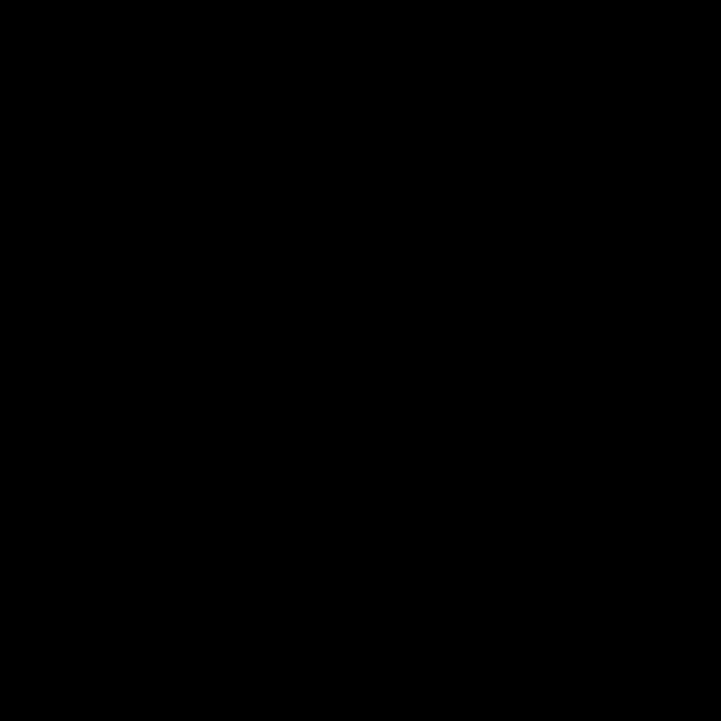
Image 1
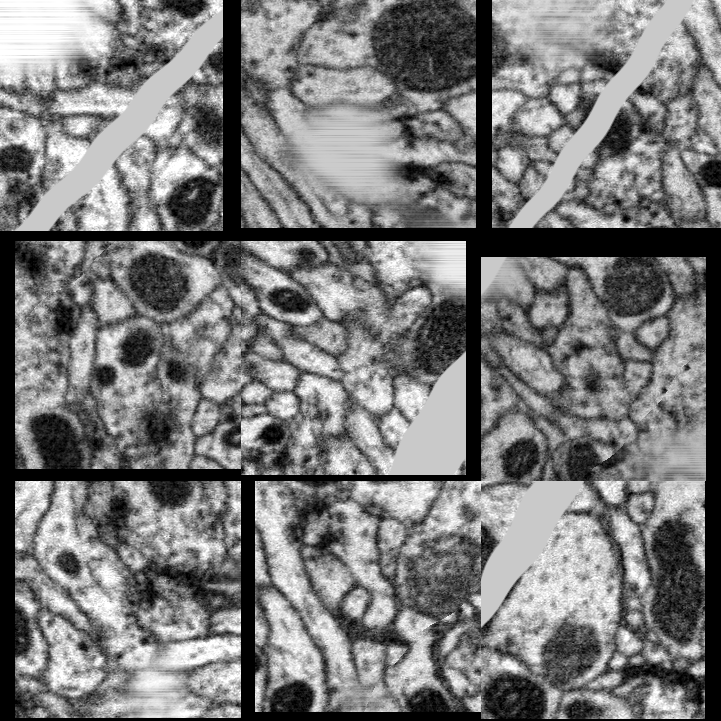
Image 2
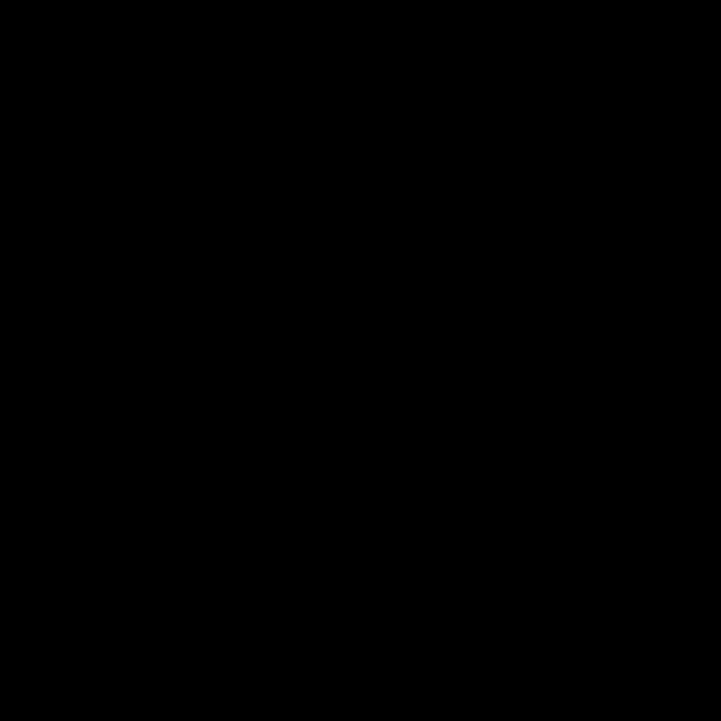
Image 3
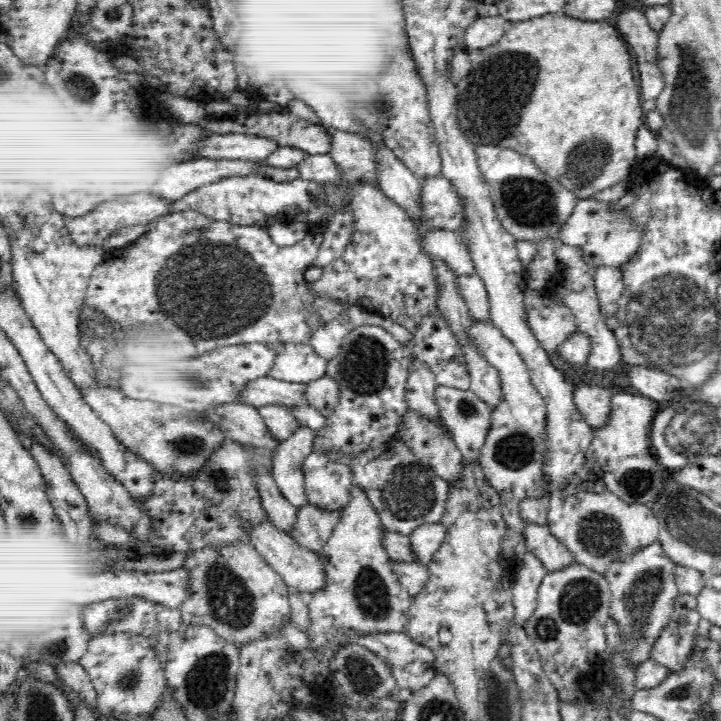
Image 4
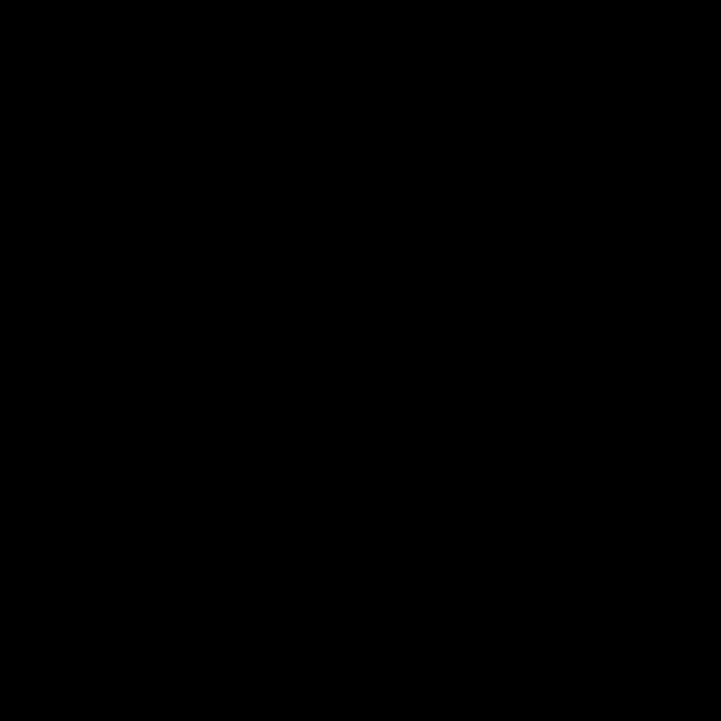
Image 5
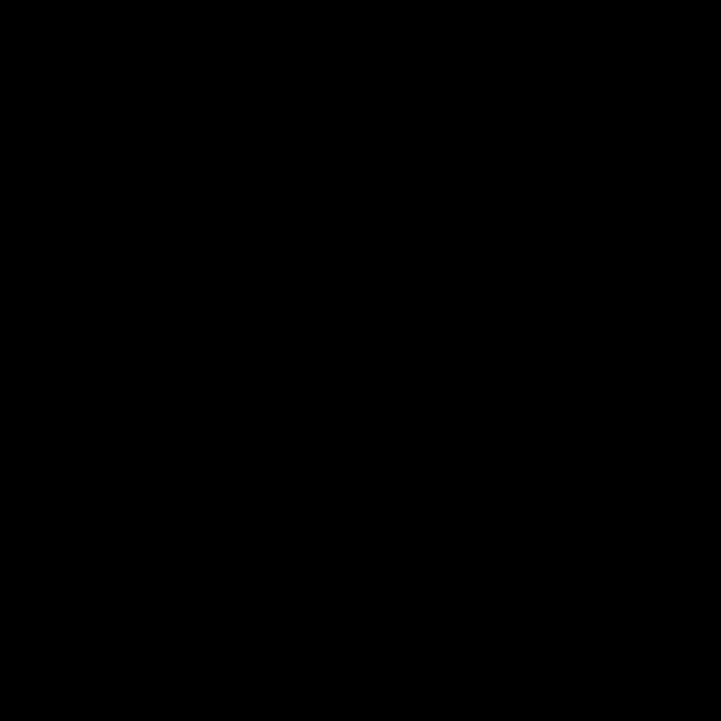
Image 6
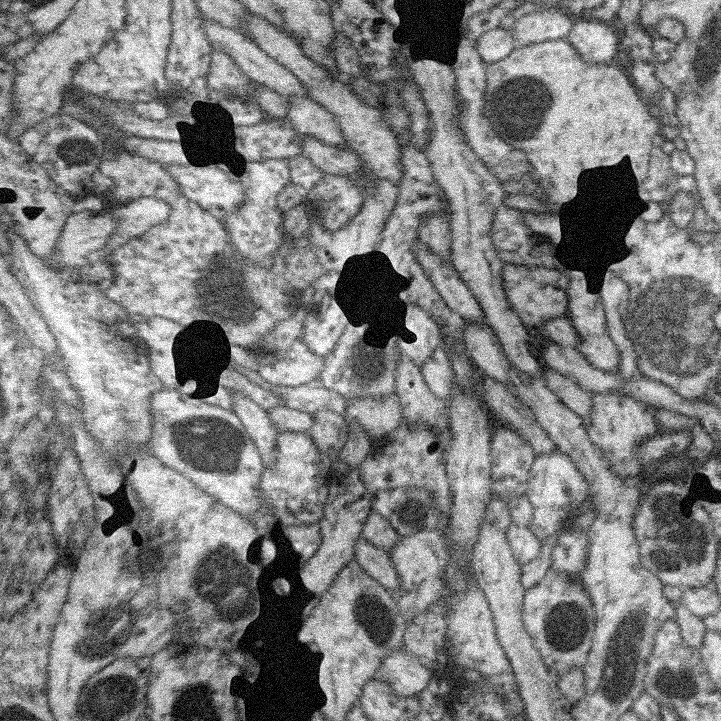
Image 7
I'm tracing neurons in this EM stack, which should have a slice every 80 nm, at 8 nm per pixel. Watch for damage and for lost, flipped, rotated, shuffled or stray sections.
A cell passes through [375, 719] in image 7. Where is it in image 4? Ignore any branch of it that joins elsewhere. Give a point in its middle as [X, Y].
[412, 664]

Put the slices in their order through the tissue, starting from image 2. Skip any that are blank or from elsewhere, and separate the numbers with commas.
2, 4, 7

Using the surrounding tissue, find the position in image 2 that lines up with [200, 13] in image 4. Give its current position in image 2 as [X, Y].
[190, 491]

